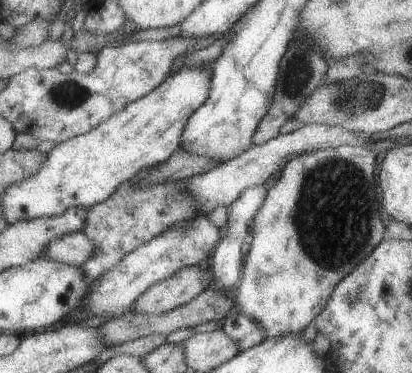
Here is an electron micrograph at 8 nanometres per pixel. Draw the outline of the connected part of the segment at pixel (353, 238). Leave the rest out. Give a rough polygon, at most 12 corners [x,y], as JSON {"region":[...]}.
{"region":[[379,159],[289,160],[236,312],[301,335],[384,240]]}

